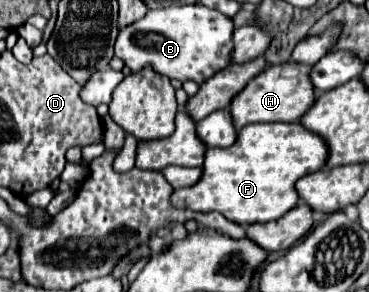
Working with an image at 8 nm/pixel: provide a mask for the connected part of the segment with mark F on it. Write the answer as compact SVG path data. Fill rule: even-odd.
M298 122L294 124L248 124L240 130L236 142L230 148L208 148L204 154L202 178L194 186L178 188L172 192L170 202L180 210L194 210L194 212L220 212L234 224L256 224L256 222L270 222L274 218L284 216L290 208L296 206L298 194L294 190L296 180L306 176L308 172L316 172L324 166L328 156L328 148L324 140L308 130L304 130Z

